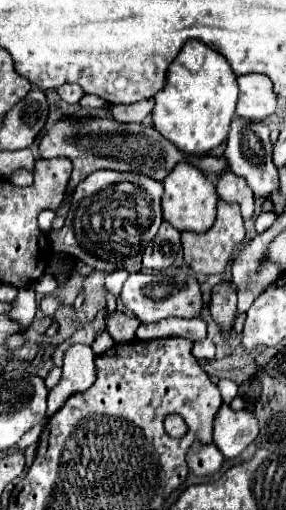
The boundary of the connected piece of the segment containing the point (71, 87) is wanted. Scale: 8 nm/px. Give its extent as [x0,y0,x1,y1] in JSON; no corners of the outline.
[57,84,83,104]

